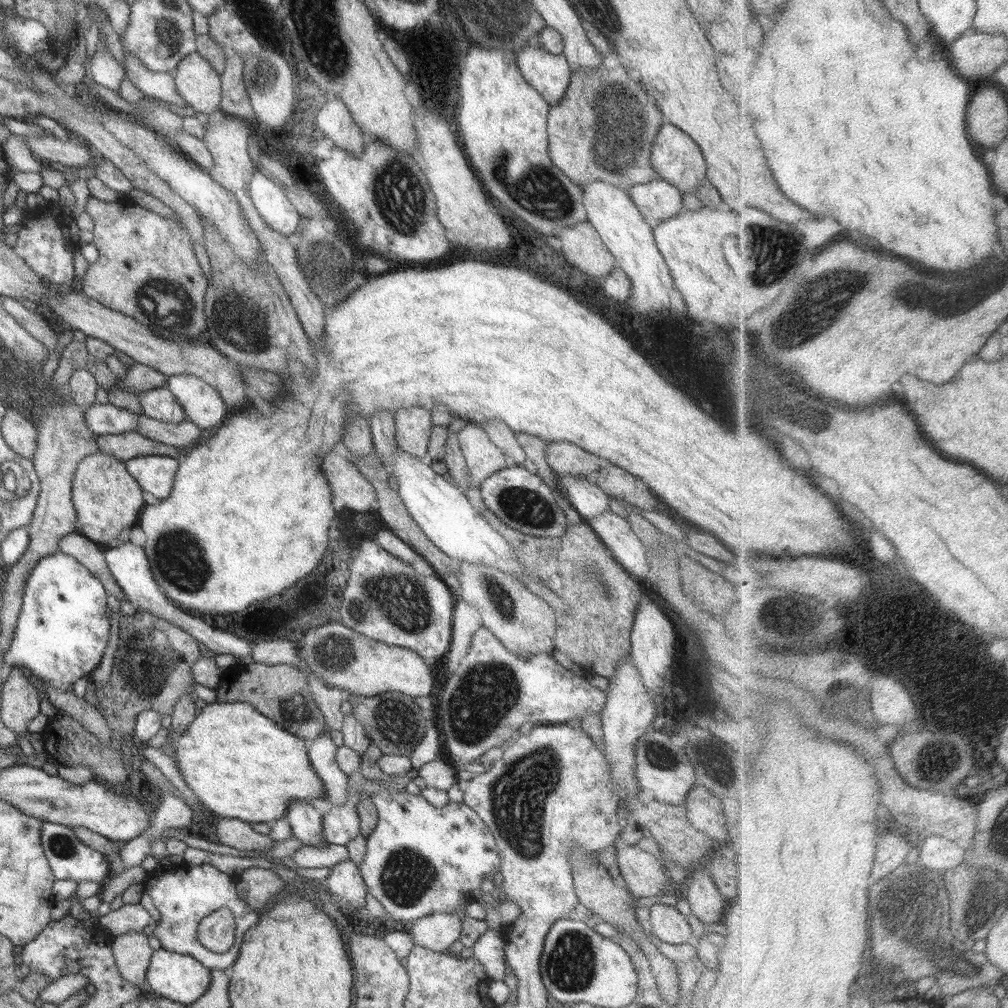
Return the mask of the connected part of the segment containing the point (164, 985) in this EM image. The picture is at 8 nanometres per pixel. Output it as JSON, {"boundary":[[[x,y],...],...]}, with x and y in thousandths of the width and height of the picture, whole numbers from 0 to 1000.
{"boundary":[[[158,940],[153,942],[150,948],[144,971],[144,984],[188,998],[206,982],[209,975],[209,962],[196,954],[191,948]]]}

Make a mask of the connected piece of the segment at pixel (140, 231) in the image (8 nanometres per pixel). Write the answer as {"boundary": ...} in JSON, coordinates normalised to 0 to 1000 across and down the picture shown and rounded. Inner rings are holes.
{"boundary":[[[87,194],[85,211],[94,220],[92,238],[99,254],[96,260],[88,261],[85,272],[81,275],[81,288],[91,298],[119,309],[151,326],[153,330],[172,338],[195,338],[200,327],[206,327],[202,312],[202,294],[206,286],[206,276],[202,273],[198,261],[192,252],[188,231],[175,219],[159,214],[142,204],[121,202],[121,200],[104,200]]]}

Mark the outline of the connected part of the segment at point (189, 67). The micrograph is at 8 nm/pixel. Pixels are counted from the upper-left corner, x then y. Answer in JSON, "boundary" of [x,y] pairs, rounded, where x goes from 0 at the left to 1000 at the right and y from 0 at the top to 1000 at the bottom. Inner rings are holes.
{"boundary":[[[195,50],[177,63],[172,77],[176,91],[195,112],[208,114],[218,110],[219,74]]]}

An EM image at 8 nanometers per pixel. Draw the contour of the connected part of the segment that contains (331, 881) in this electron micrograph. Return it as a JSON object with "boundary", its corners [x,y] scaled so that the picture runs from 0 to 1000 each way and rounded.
{"boundary":[[[347,852],[333,857],[319,877],[344,901],[359,902],[364,898],[364,880],[354,858]]]}

